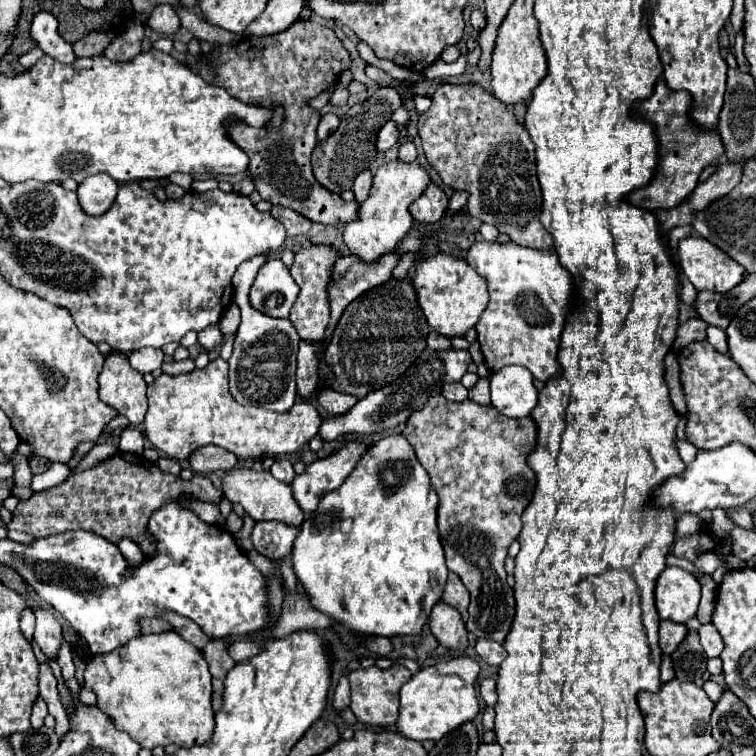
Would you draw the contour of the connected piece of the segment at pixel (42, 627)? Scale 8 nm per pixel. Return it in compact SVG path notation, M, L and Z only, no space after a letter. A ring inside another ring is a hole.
M37 610L37 626L35 626L35 636L33 640L37 642L37 646L41 648L41 652L45 654L45 658L49 662L57 660L57 652L59 646L63 642L63 634L61 634L61 624L55 620L55 616L51 612L43 612Z

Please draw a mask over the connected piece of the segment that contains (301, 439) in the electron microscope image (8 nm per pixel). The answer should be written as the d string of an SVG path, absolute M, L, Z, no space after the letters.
M215 358L205 368L195 368L183 376L163 374L163 378L155 378L155 382L149 384L145 438L153 444L154 449L145 449L142 454L144 458L155 463L159 450L173 460L187 460L197 448L215 444L235 452L239 462L245 464L247 460L259 460L265 454L293 454L319 432L323 418L311 402L297 402L289 412L283 414L275 414L259 406L241 406L235 402L235 398L229 394L227 370L229 364L223 358Z

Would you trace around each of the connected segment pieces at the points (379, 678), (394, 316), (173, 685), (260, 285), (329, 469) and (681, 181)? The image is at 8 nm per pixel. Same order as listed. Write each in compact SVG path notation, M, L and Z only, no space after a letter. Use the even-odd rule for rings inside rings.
M377 666L357 668L347 674L351 684L351 710L361 724L367 726L391 726L399 718L399 688L411 680L411 672L405 666L391 666L389 670L381 670Z
M391 278L383 286L375 286L363 292L345 308L341 320L333 330L331 342L325 350L325 362L327 366L331 366L331 372L335 374L335 378L331 378L331 390L365 398L369 392L395 382L425 350L427 334L429 334L429 324L423 312L419 310L419 302L417 302L415 288L411 286L411 278L403 278L403 280Z
M175 630L161 634L143 634L127 642L127 646L106 654L93 655L85 668L85 688L97 694L97 704L107 710L119 730L129 732L143 748L179 744L183 748L201 746L211 740L215 728L215 714L211 708L211 672L197 646L191 646Z
M271 258L261 266L249 298L259 312L273 318L287 318L297 294L299 286L289 274L289 268L279 258Z
M351 442L339 452L309 464L305 474L295 476L291 488L295 502L299 502L299 508L309 516L317 508L321 498L339 488L341 482L353 472L365 450L365 444Z
M663 80L657 82L651 98L635 106L635 112L639 116L655 124L659 140L659 166L655 178L649 182L649 186L639 190L639 208L643 210L669 210L679 206L695 190L703 168L717 162L725 154L719 132L701 128L699 124L691 122L689 108L691 108L691 94L681 90L671 90Z

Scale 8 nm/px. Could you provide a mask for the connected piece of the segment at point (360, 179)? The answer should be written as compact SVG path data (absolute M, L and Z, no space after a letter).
M363 170L357 178L355 178L355 184L353 184L353 194L355 194L355 200L361 204L367 196L369 196L369 188L371 188L371 182L373 182L373 176L369 170Z

